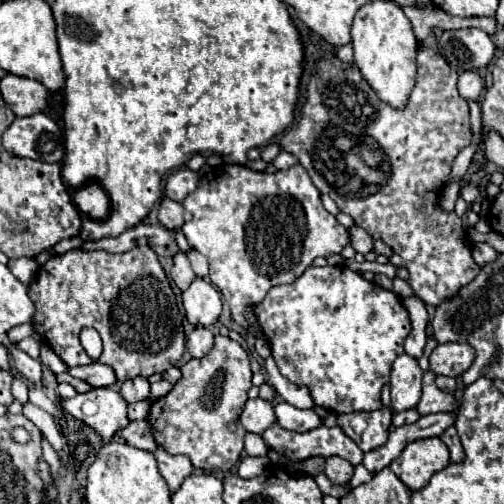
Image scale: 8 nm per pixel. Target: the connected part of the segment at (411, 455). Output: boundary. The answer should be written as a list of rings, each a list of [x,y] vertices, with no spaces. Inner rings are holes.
[[[423,438],[407,444],[399,458],[391,462],[391,470],[409,490],[423,488],[429,478],[449,464],[449,450],[439,438]]]

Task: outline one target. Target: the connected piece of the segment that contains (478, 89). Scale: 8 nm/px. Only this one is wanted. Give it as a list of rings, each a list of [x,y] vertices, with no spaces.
[[[467,70],[459,76],[459,84],[457,90],[465,100],[477,100],[483,92],[483,78],[479,76],[477,70]]]

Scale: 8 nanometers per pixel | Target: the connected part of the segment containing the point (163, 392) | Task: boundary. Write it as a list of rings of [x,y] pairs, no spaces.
[[[161,380],[161,382],[155,382],[151,384],[151,400],[159,400],[163,396],[167,396],[171,392],[171,384],[167,380]]]

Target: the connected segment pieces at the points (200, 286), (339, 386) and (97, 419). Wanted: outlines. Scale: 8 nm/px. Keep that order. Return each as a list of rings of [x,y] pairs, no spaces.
[[[195,278],[193,284],[183,292],[183,306],[187,312],[187,320],[193,326],[205,326],[217,322],[222,312],[222,295],[213,288],[213,284],[203,278]]]
[[[327,264],[323,268],[311,266],[295,282],[273,286],[259,304],[257,322],[271,344],[271,354],[281,376],[291,384],[309,388],[315,406],[335,414],[373,412],[383,406],[381,390],[389,384],[391,364],[401,352],[405,352],[403,344],[409,334],[409,314],[405,312],[401,298],[375,282],[367,282],[345,264]]]
[[[93,388],[87,396],[77,394],[75,398],[61,400],[61,408],[99,432],[103,438],[113,438],[119,428],[129,424],[125,400],[121,400],[121,394],[111,388]]]

